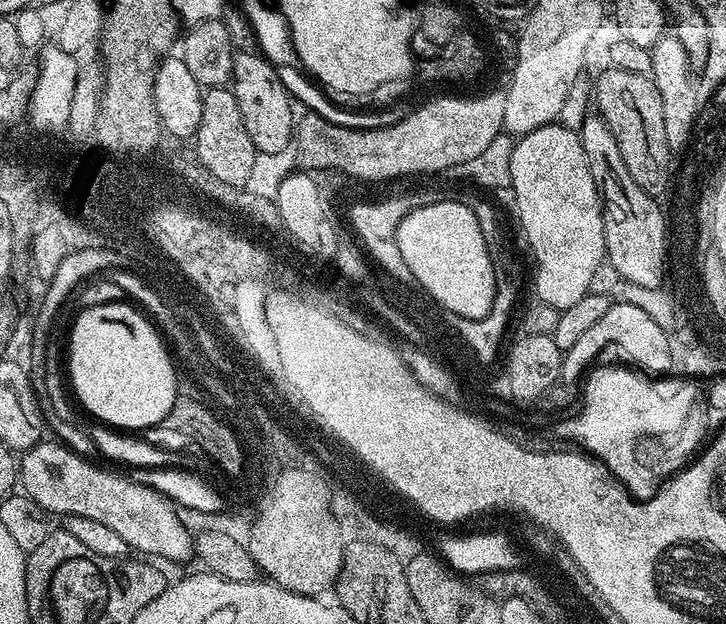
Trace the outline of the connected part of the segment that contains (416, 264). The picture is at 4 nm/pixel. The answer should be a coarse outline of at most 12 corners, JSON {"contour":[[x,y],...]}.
{"contour":[[438,198],[398,226],[443,311],[484,317],[495,274],[480,217]]}

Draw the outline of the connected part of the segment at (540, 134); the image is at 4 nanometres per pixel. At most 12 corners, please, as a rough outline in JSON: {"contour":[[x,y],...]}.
{"contour":[[557,122],[512,146],[514,212],[535,299],[589,295],[604,210],[579,135]]}

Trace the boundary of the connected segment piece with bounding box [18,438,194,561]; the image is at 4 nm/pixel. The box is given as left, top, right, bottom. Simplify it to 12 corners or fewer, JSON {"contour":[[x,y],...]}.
{"contour":[[55,439],[18,460],[48,514],[102,522],[145,557],[192,560],[177,505]]}

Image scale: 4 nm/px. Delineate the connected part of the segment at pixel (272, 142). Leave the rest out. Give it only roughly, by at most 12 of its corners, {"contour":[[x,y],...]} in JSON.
{"contour":[[237,51],[230,87],[257,152],[293,143],[286,86],[259,51]]}

